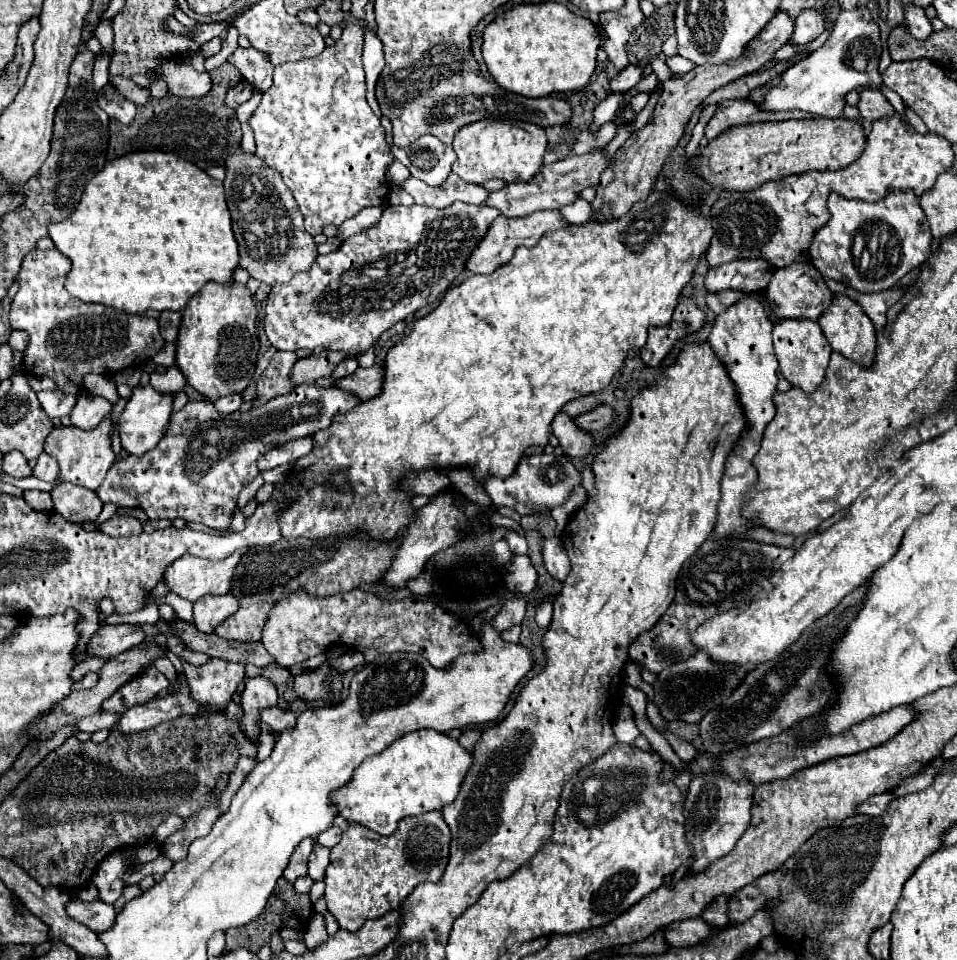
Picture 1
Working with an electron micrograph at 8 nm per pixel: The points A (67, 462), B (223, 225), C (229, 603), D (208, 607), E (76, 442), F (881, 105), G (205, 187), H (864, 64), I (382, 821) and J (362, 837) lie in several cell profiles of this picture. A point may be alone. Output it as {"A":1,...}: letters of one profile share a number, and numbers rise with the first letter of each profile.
{"A":1,"B":2,"C":3,"D":3,"E":1,"F":4,"G":2,"H":5,"I":6,"J":7}

